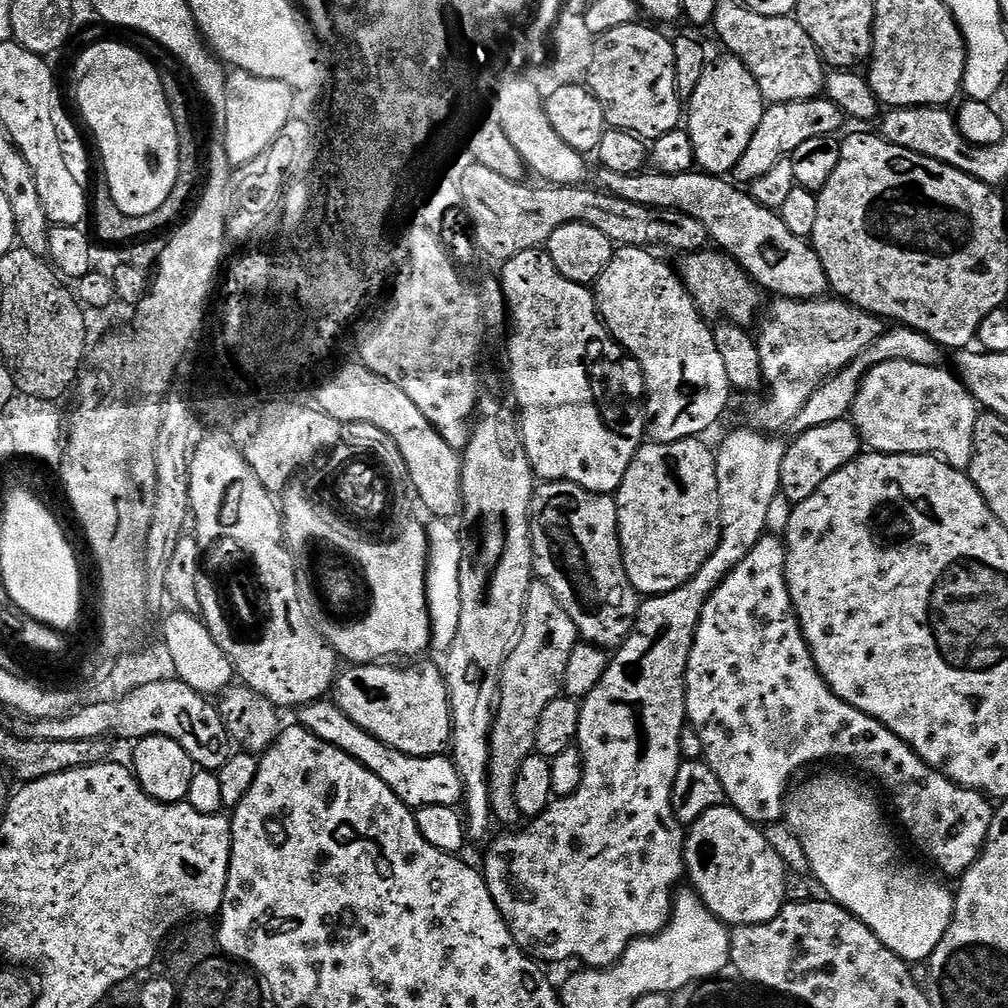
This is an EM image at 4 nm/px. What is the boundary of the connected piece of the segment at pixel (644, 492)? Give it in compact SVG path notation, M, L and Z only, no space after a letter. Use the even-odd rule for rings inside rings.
M700 438L679 440L673 444L645 443L636 452L630 462L626 474L622 478L619 488L614 493L616 509L618 510L618 526L620 527L620 552L624 556L624 569L630 582L636 587L637 592L645 597L661 596L667 592L678 590L690 578L698 574L698 570L708 561L710 554L720 544L720 499L718 498L718 478L716 477L716 457L713 449L704 445Z

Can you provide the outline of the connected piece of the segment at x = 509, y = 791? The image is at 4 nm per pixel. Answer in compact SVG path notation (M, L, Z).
M533 582L529 586L522 604L522 615L524 624L520 628L520 635L516 637L512 653L508 655L500 675L498 707L492 721L492 736L488 739L488 801L492 807L493 817L499 823L501 820L504 824L512 824L508 826L521 823L522 817L514 802L514 782L518 778L518 770L522 770L522 762L526 762L526 758L533 755L535 734L543 711L553 699L561 695L566 666L570 661L571 652L578 643L574 622L566 614L566 610L562 610L558 598L554 598L554 594L545 584Z

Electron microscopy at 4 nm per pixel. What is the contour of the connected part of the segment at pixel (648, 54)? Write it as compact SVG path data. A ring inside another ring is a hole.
M644 22L618 26L595 41L586 84L604 108L608 128L621 128L624 132L633 132L635 136L643 136L645 141L652 142L657 136L665 136L667 132L675 132L681 127L682 101L676 89L672 40L647 28Z

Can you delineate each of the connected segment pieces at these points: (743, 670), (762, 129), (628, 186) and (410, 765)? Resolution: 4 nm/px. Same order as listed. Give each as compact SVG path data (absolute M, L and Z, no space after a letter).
M771 534L761 536L750 554L710 594L688 659L684 711L691 731L692 728L696 731L704 747L704 763L711 766L714 774L718 774L718 782L722 782L727 803L757 826L777 823L783 817L795 772L819 760L849 760L865 772L865 777L873 776L888 791L896 816L904 823L909 838L945 872L945 877L963 876L984 850L988 831L994 823L993 801L983 792L963 788L936 768L930 768L905 740L882 726L882 722L838 698L816 669L790 598L788 557L781 537L779 540Z
M827 98L768 104L758 130L754 130L754 138L750 138L750 146L746 146L746 154L738 158L734 169L735 179L741 185L752 185L778 161L791 157L792 152L798 150L798 146L802 146L802 142L810 142L810 138L836 136L843 124L846 124L844 112L838 110L838 106L834 106L834 102Z
M604 170L599 183L626 202L647 208L679 210L690 214L690 218L698 218L698 222L706 226L711 243L731 256L765 293L776 292L772 294L790 300L818 300L829 291L828 275L815 248L786 226L779 211L762 206L743 187L723 176L710 176L703 170L682 174L651 171L627 176Z
M328 698L301 707L298 714L300 714L299 727L310 730L310 734L322 738L324 744L332 744L338 750L350 754L350 758L354 758L362 766L366 766L366 770L382 778L382 782L386 782L386 786L390 786L390 790L394 790L394 794L398 794L401 802L409 808L413 810L426 806L451 808L463 801L464 783L460 780L456 765L447 755L408 756L405 752L394 750L358 727L336 703Z

